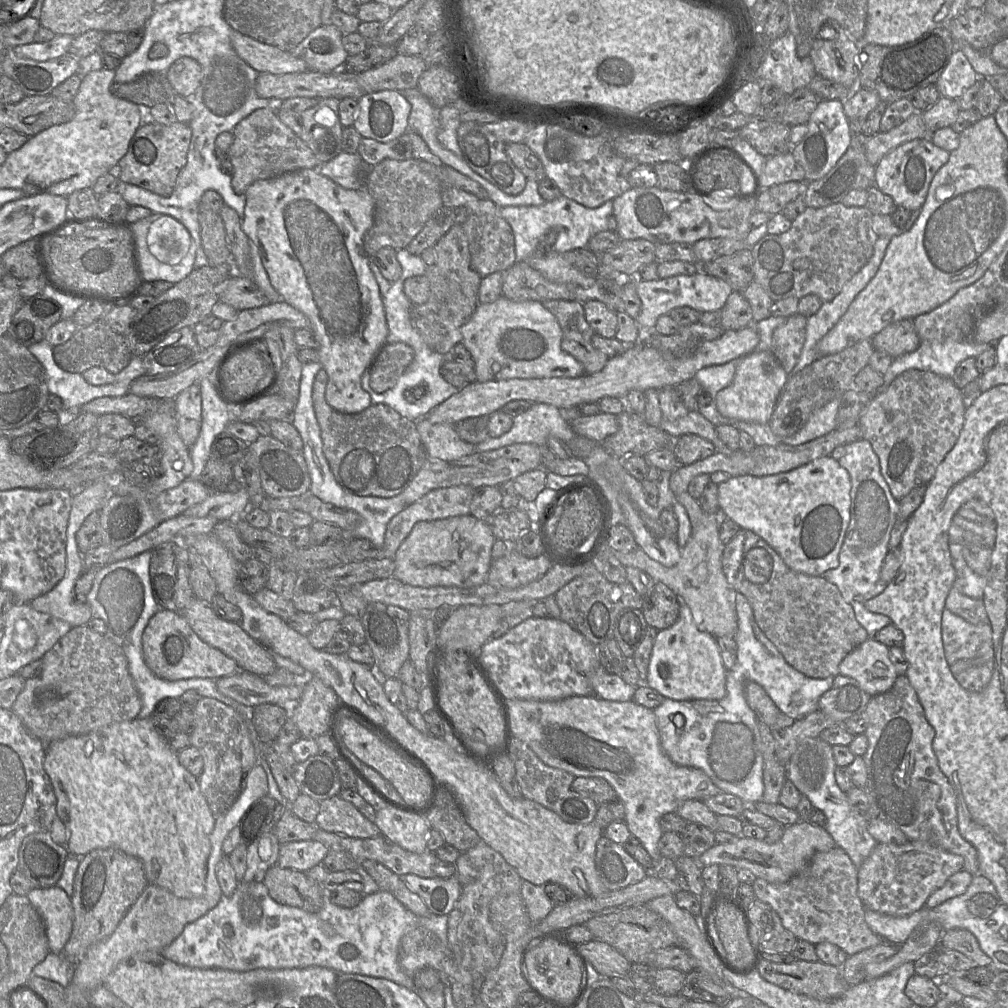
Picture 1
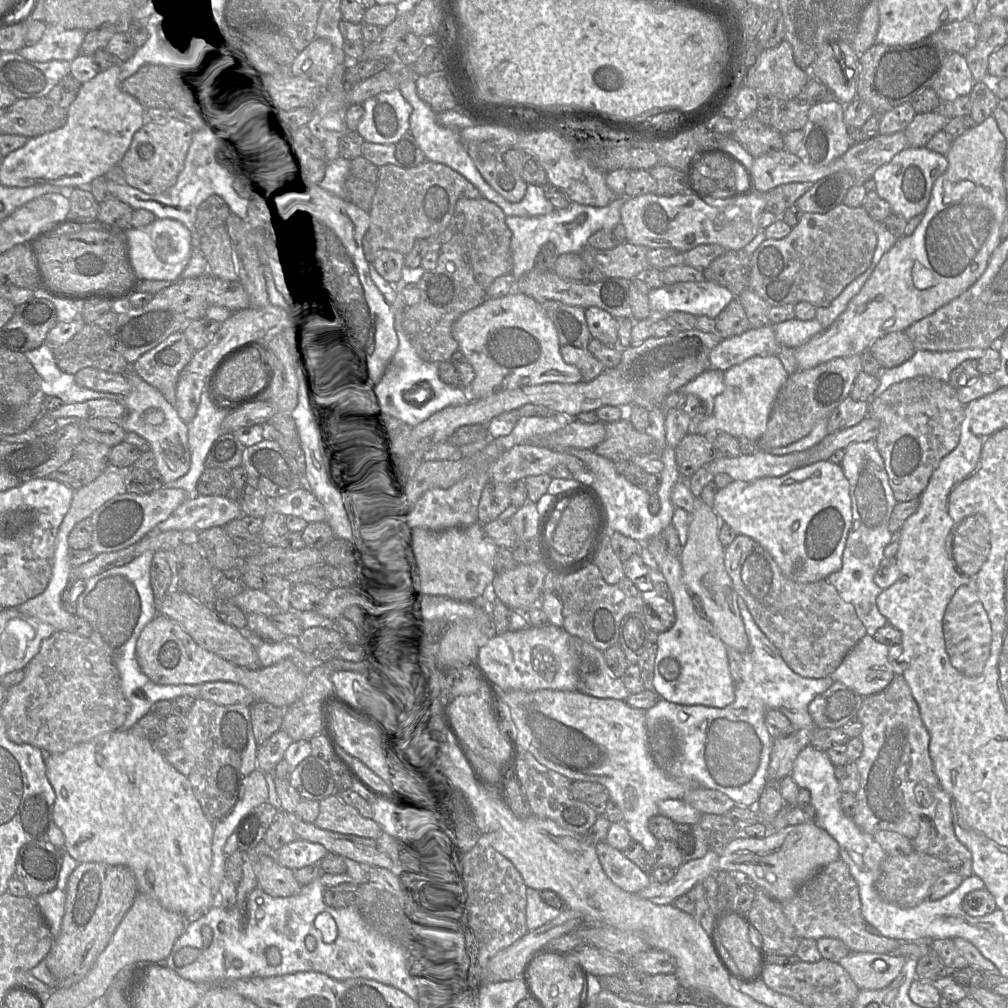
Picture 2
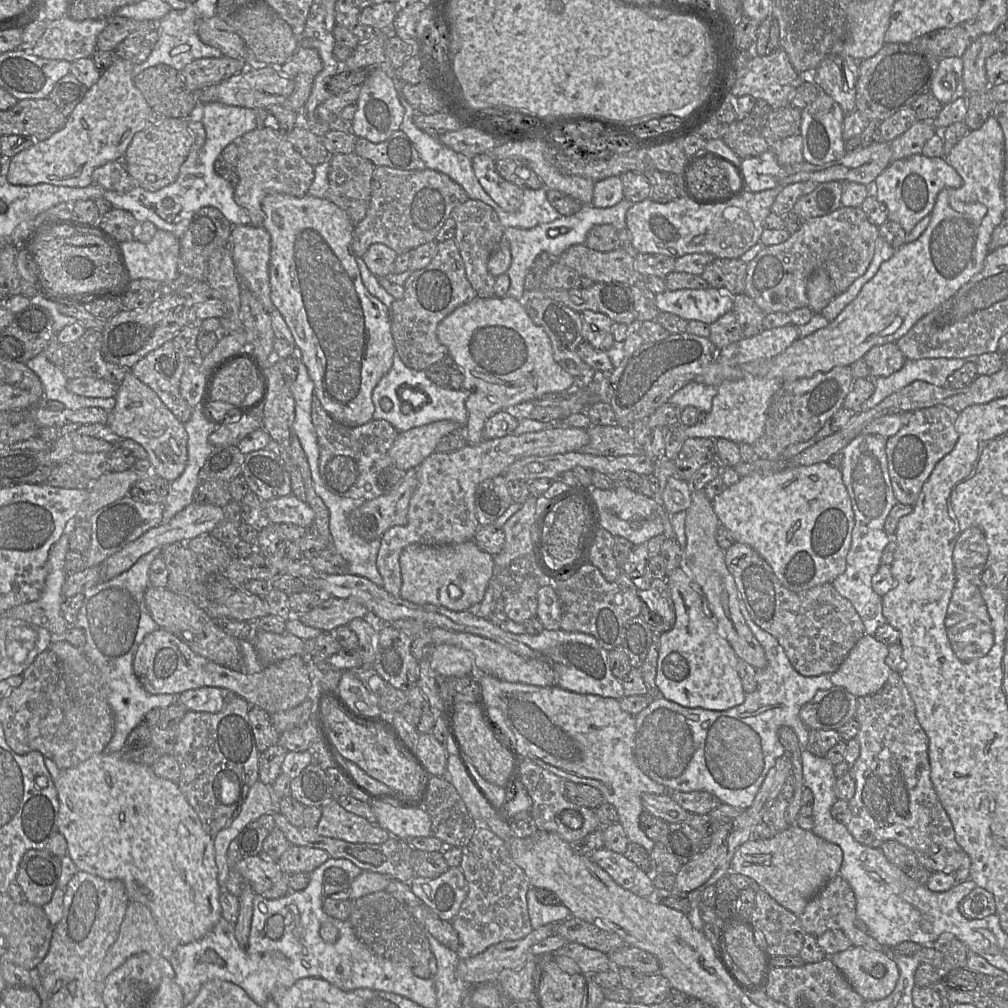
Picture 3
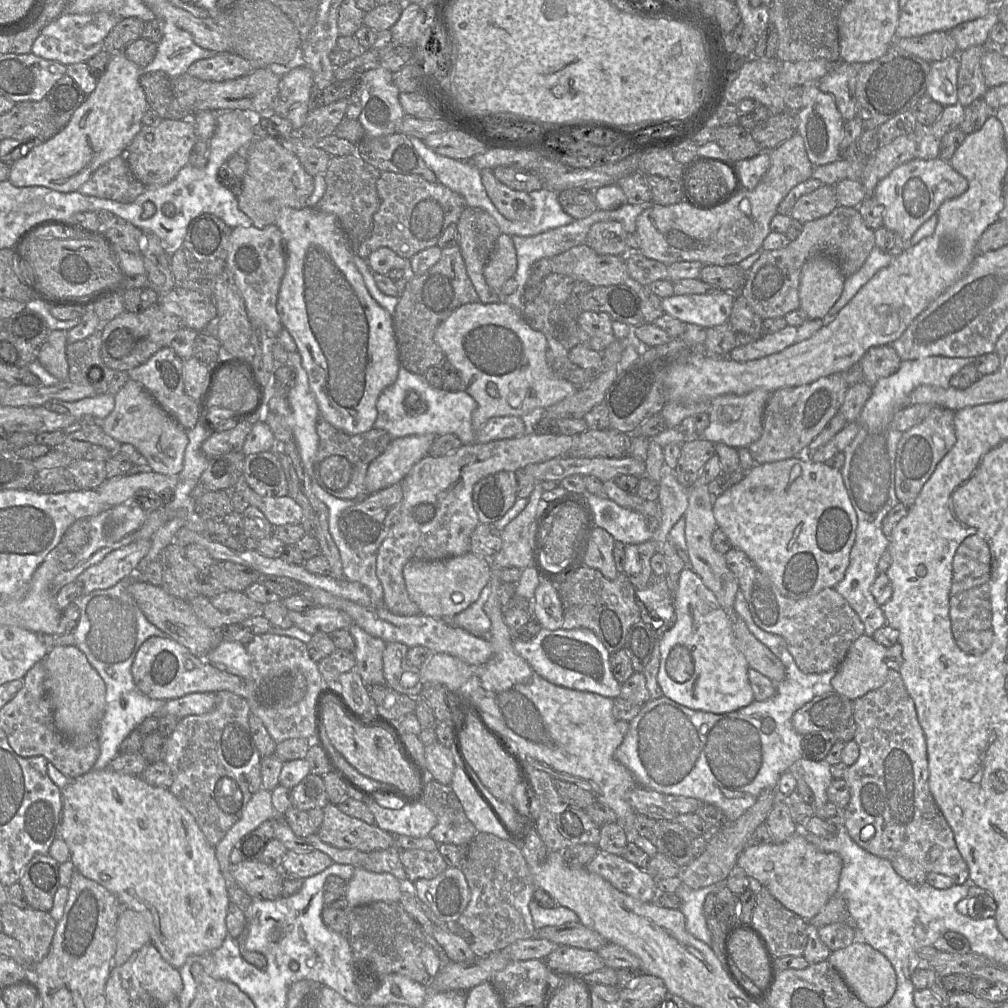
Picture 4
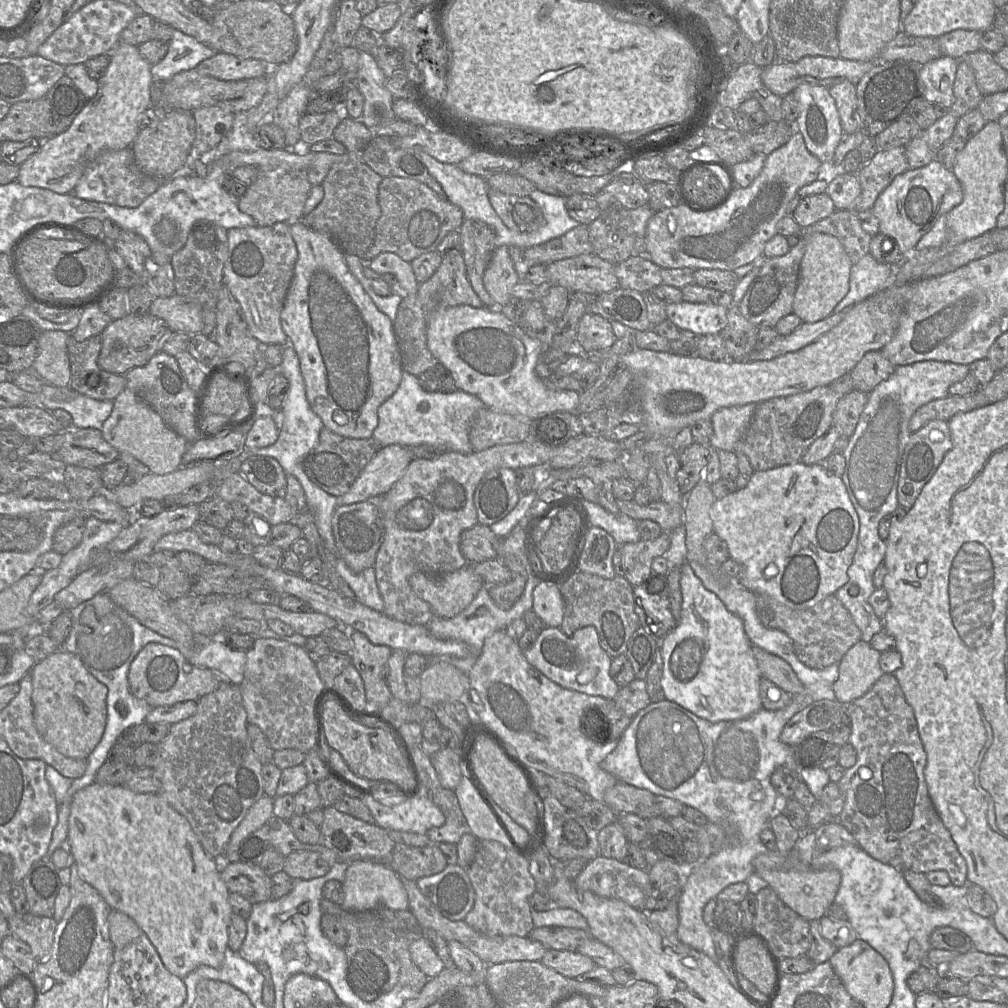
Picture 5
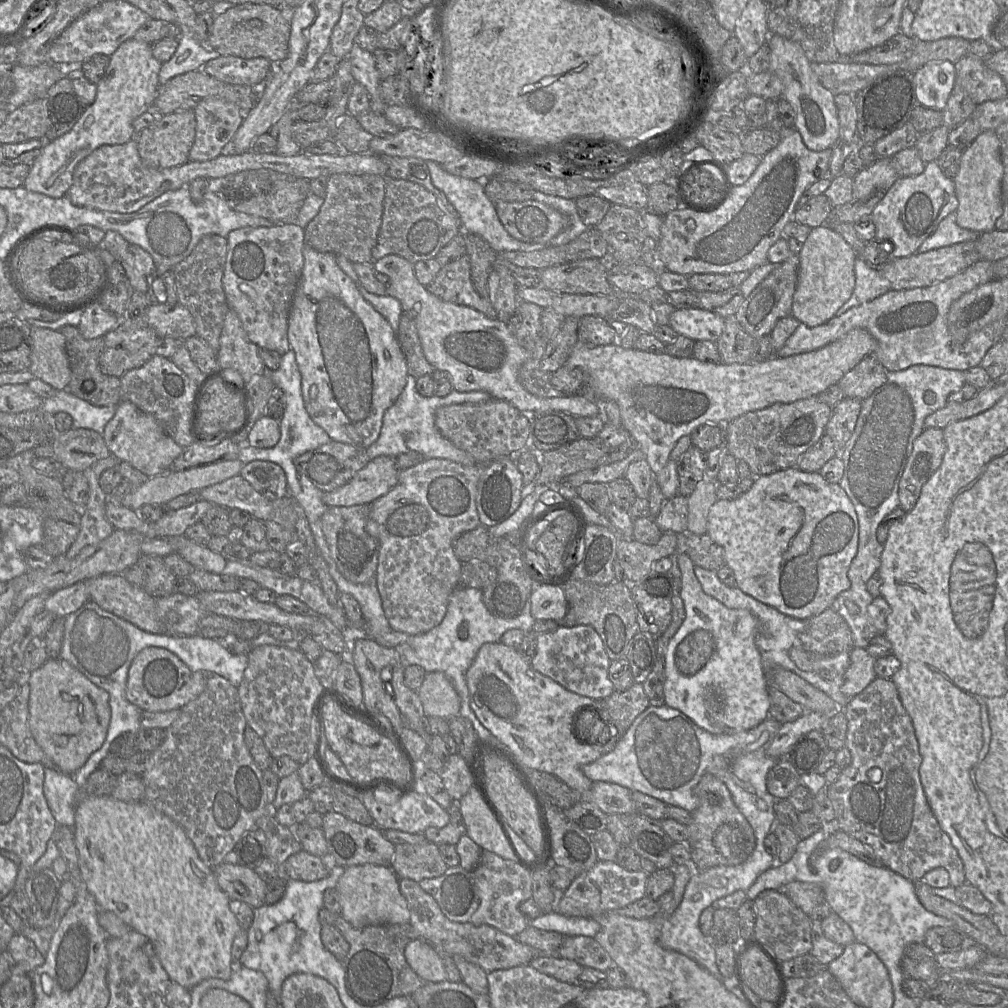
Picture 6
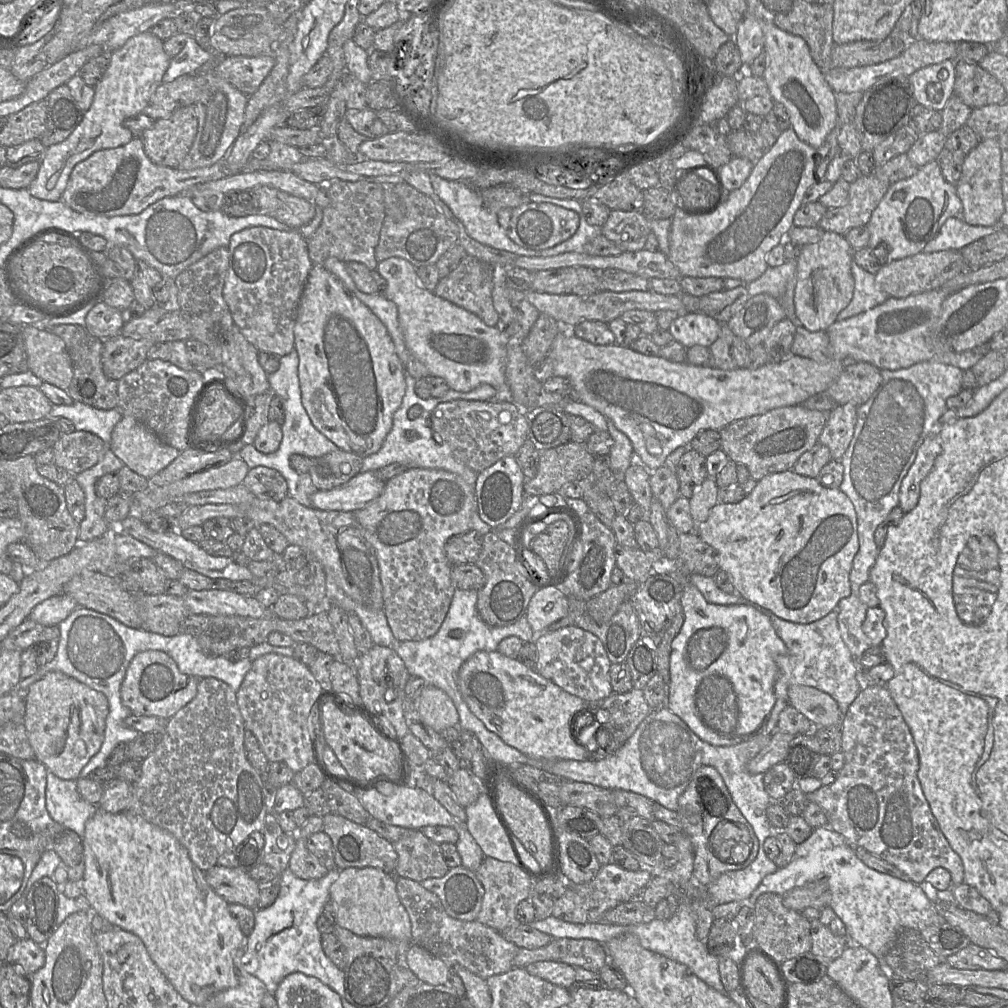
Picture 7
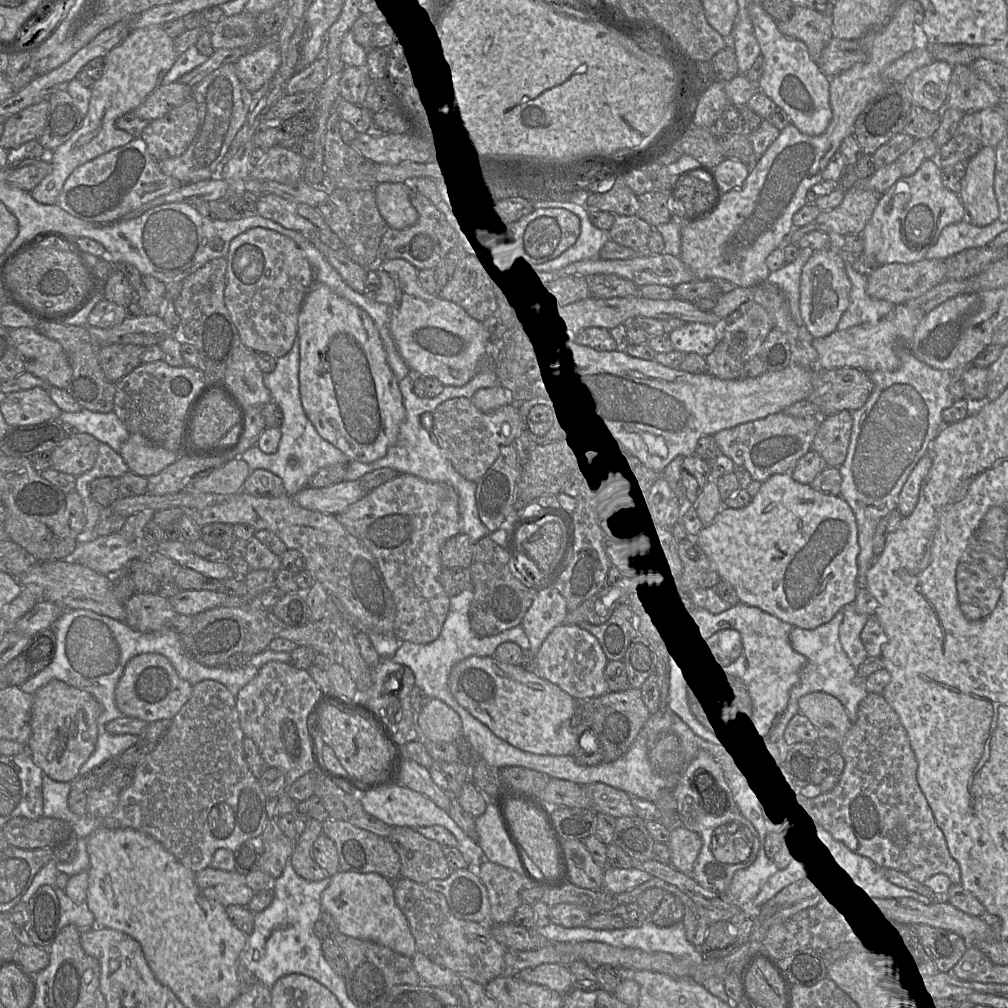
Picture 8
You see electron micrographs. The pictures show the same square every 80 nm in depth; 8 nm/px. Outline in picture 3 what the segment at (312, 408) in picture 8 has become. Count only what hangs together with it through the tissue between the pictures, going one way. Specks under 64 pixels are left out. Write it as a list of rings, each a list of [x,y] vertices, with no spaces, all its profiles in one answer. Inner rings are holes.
[[[281,193],[267,195],[262,201],[262,210],[265,214],[263,228],[269,232],[271,237],[269,260],[271,299],[284,317],[294,337],[296,344],[295,356],[306,365],[315,386],[315,395],[329,415],[347,426],[355,427],[363,425],[373,419],[375,407],[372,400],[372,392],[379,381],[391,369],[396,347],[391,331],[391,311],[383,302],[373,296],[364,285],[356,262],[356,256],[352,251],[352,238],[355,225],[346,212],[333,202],[327,198],[317,198],[309,194],[301,198]]]

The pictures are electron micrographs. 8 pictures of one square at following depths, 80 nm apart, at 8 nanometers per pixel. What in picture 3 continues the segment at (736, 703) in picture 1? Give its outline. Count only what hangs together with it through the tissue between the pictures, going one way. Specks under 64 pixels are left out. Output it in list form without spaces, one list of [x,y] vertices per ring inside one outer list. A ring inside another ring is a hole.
[[[742,598],[739,600],[739,606],[746,624],[764,648],[767,658],[767,666],[763,669],[756,669],[755,678],[757,682],[757,689],[754,692],[747,693],[744,702],[738,706],[735,706],[737,711],[742,709],[741,713],[747,713],[739,717],[739,721],[743,721],[744,719],[751,717],[752,713],[757,708],[770,707],[771,705],[777,705],[777,708],[781,708],[781,710],[786,714],[795,712],[798,707],[802,707],[804,704],[809,702],[817,691],[829,690],[833,687],[831,682],[832,673],[826,673],[819,676],[803,676],[799,674],[792,666],[785,650],[779,644],[778,640],[768,632],[761,629],[752,620]]]

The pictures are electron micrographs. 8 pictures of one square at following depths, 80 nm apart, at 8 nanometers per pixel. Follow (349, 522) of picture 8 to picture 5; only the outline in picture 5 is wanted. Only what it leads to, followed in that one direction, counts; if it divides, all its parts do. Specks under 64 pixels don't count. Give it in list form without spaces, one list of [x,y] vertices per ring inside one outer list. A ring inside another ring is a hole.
[[[528,438],[469,454],[444,452],[434,459],[413,459],[384,499],[384,539],[374,565],[384,613],[407,624],[427,625],[435,615],[430,605],[412,590],[409,577],[416,572],[441,575],[466,565],[468,562],[460,551],[460,536],[478,523],[474,493],[482,477],[498,468],[545,469],[555,448]]]

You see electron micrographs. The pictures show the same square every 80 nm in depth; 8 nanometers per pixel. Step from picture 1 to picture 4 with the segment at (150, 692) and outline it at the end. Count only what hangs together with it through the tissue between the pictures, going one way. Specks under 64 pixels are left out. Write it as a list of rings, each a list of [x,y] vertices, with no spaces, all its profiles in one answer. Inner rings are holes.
[[[184,516],[173,517],[167,524],[156,531],[151,538],[151,548],[142,558],[132,575],[119,581],[114,586],[95,590],[81,595],[77,599],[79,619],[71,632],[75,645],[87,658],[106,686],[105,713],[98,731],[99,755],[92,770],[107,768],[110,761],[119,754],[119,745],[146,717],[153,715],[166,703],[165,700],[151,699],[143,695],[136,687],[131,665],[144,641],[150,637],[168,637],[167,634],[151,624],[139,609],[128,592],[129,583],[138,580],[140,574],[152,561],[156,561],[160,552],[172,543],[175,533],[186,524]]]

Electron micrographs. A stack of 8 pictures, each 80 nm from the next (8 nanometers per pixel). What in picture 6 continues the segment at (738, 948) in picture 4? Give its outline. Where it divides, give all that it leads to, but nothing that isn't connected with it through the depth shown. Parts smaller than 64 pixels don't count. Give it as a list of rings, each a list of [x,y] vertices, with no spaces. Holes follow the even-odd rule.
[[[748,948],[740,958],[740,973],[756,995],[771,1002],[779,994],[780,980],[770,958],[759,948]]]

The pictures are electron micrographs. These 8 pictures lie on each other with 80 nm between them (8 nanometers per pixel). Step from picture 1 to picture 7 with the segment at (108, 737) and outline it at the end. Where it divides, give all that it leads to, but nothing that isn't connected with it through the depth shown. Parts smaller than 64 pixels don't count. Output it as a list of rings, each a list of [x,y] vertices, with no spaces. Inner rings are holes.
[[[97,809],[95,814],[86,822],[85,833],[82,837],[83,862],[85,871],[82,877],[83,895],[91,905],[92,913],[97,913],[115,927],[130,931],[140,937],[144,942],[150,958],[165,975],[176,991],[191,1005],[203,1005],[216,994],[234,988],[238,985],[236,968],[233,963],[233,954],[244,941],[237,919],[229,911],[229,903],[214,892],[205,880],[204,871],[199,869],[190,859],[188,851],[168,831],[146,821],[144,818],[120,812],[112,814]]]

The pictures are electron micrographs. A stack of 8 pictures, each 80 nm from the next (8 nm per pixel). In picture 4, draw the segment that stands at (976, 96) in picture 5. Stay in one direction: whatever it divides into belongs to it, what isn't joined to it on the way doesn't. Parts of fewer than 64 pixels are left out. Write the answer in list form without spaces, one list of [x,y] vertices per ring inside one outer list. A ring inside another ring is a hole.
[[[977,45],[958,54],[960,66],[958,69],[957,95],[958,103],[963,107],[983,98],[989,89],[981,69],[981,58],[986,50],[986,45]]]

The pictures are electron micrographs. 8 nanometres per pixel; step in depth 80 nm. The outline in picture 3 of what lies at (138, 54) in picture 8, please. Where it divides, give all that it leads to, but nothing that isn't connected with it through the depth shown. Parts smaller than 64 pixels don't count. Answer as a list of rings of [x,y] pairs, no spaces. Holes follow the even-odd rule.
[[[118,57],[101,74],[99,80],[87,89],[83,99],[76,105],[61,129],[44,140],[36,140],[10,159],[4,159],[8,182],[25,186],[48,183],[83,188],[93,182],[92,174],[97,167],[109,161],[122,160],[134,135],[149,125],[148,115],[151,110],[142,92],[134,84],[133,68],[131,61]]]

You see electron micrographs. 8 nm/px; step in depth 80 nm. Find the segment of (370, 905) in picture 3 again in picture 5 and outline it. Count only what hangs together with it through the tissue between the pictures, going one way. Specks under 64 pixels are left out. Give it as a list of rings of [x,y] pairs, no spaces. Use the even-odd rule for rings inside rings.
[[[377,907],[363,911],[343,911],[339,919],[348,934],[344,947],[347,958],[346,977],[354,994],[369,1002],[396,986],[407,986],[420,993],[429,978],[410,956],[410,944],[423,934],[422,927],[409,909]]]

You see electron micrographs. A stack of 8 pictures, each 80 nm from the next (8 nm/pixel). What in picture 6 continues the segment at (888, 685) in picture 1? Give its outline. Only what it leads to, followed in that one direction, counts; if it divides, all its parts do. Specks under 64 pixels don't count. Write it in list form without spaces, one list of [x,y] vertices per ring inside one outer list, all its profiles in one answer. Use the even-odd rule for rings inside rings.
[[[854,647],[850,651],[850,665],[844,674],[841,692],[850,698],[861,693],[877,678],[875,662],[865,648]]]

